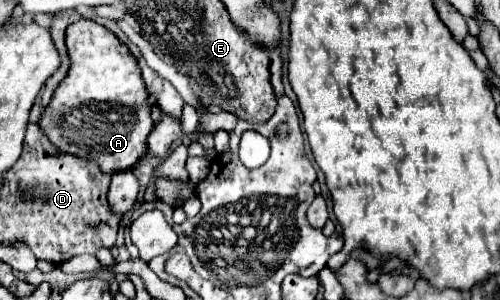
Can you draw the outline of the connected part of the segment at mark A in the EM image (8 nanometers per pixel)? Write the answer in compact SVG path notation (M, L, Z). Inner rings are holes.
M75 19L67 27L65 43L71 59L69 75L45 107L41 129L57 149L97 161L109 175L131 169L147 153L145 139L153 129L149 93L137 59L109 29L89 19Z

